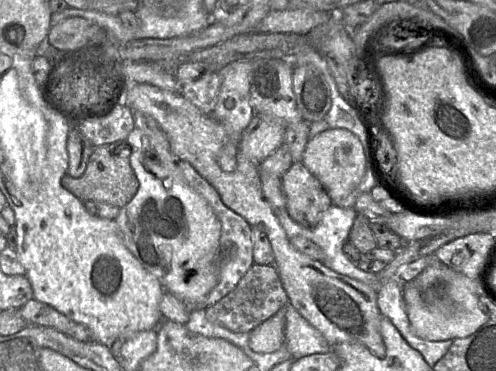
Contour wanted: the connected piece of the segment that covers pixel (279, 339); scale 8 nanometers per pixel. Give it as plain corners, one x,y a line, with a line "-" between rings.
286,308
262,322
250,333
249,347
256,353
271,353
285,343

